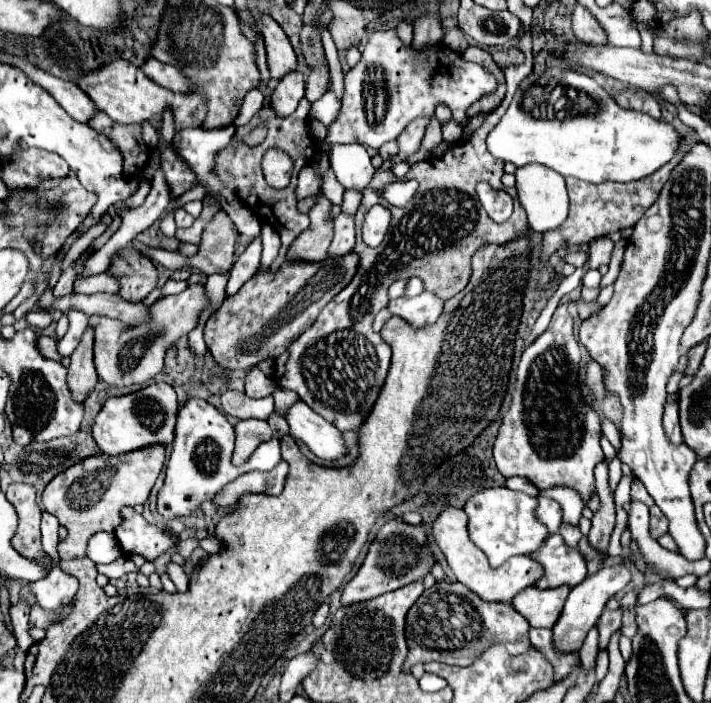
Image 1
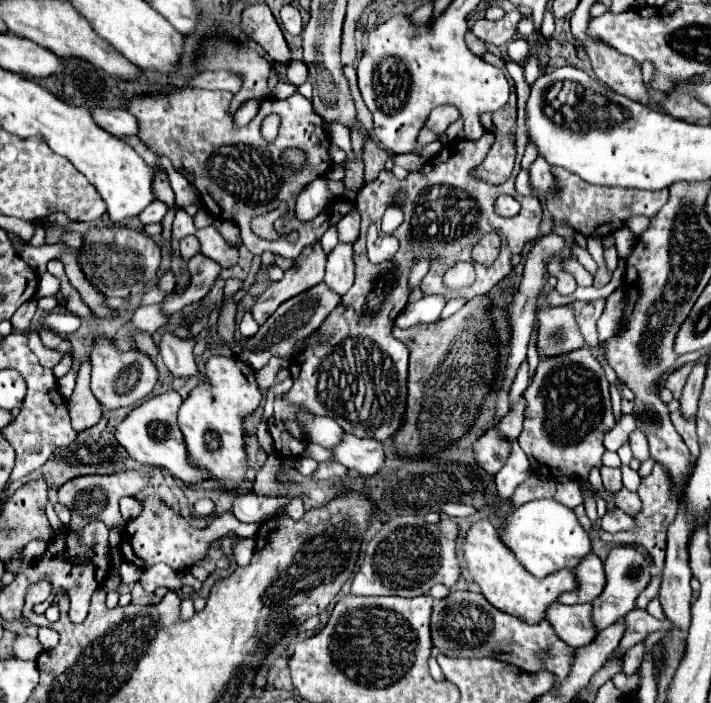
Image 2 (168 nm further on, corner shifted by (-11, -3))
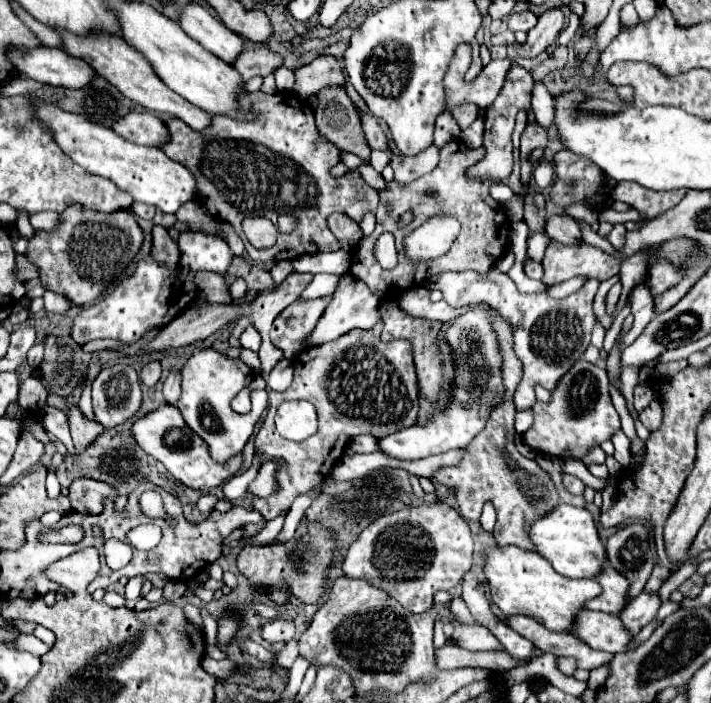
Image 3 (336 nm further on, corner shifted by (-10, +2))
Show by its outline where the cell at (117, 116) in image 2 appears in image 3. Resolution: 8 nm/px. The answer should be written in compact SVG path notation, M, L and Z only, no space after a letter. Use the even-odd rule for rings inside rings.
M131 111L131 115L119 119L119 123L115 123L115 127L111 129L123 139L137 145L159 145L165 143L169 137L167 127L159 117L137 111Z

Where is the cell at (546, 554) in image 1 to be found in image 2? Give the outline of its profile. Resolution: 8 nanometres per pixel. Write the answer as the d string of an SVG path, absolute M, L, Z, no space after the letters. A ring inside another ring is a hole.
M592 554L574 572L576 572L576 580L580 580L580 592L568 592L568 594L560 596L560 602L562 604L594 602L606 586L606 574L604 574L602 560L596 554Z

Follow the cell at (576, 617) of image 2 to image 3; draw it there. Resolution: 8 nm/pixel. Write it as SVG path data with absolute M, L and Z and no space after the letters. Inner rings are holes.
M577 611L571 631L589 647L607 653L623 653L631 641L631 635L623 629L621 619L617 615L607 615L601 611Z

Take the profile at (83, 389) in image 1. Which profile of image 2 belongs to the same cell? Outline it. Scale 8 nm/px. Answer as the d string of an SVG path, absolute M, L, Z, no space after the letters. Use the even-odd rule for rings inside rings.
M82 362L80 366L74 394L68 400L68 414L70 414L72 428L76 432L96 426L102 418L100 402L92 396L92 390L90 390L90 364L88 362Z

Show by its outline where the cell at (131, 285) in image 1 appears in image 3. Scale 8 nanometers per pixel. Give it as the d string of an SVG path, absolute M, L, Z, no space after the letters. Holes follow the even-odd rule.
M71 205L69 209L65 209L61 213L61 225L51 231L37 231L33 239L29 239L29 249L27 249L27 257L31 263L35 263L41 271L41 281L45 285L45 289L51 289L55 293L63 293L65 297L69 297L73 301L73 305L91 305L95 301L99 301L107 289L111 287L111 283L117 283L125 269L133 263L135 255L141 251L143 245L143 229L139 227L137 219L133 213L129 211L115 211L115 213L93 213L93 211L83 211L83 207L79 205Z

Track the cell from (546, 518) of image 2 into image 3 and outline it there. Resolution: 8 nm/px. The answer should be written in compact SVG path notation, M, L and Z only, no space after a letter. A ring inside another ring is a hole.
M559 503L553 511L535 519L535 523L531 523L529 537L535 545L535 551L543 555L543 559L547 559L557 573L567 575L571 579L595 577L607 559L595 521L587 509Z

